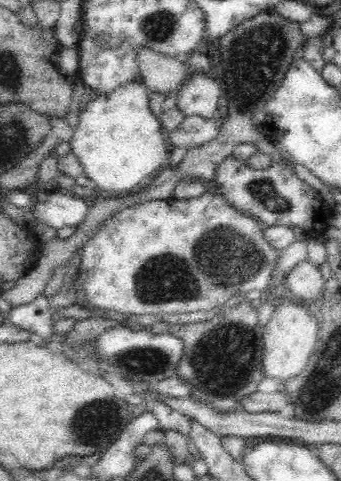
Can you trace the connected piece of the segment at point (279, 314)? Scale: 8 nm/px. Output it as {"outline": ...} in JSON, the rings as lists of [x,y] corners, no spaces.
{"outline":[[[286,295],[283,300],[276,301],[276,308],[265,327],[263,327],[263,377],[278,379],[282,385],[292,377],[297,377],[309,363],[313,355],[318,338],[318,327],[315,317],[309,312],[307,305],[293,302],[293,298]]]}

